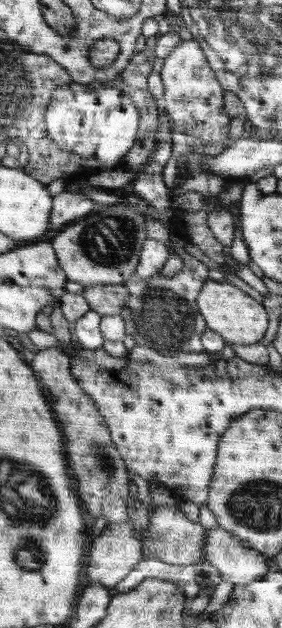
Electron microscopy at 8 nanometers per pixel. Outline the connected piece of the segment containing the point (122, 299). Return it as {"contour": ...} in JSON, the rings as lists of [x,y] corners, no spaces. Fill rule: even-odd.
{"contour":[[[123,283],[86,287],[82,295],[90,308],[101,316],[121,314],[123,306],[129,300],[129,293]]]}

